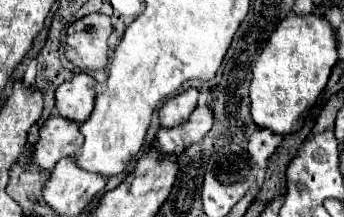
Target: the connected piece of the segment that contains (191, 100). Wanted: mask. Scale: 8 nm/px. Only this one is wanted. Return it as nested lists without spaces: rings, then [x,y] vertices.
[[[186,90],[186,92],[170,98],[168,102],[164,102],[164,106],[158,112],[160,126],[174,128],[174,126],[186,122],[188,116],[192,114],[192,110],[196,108],[196,102],[198,102],[198,90]]]

